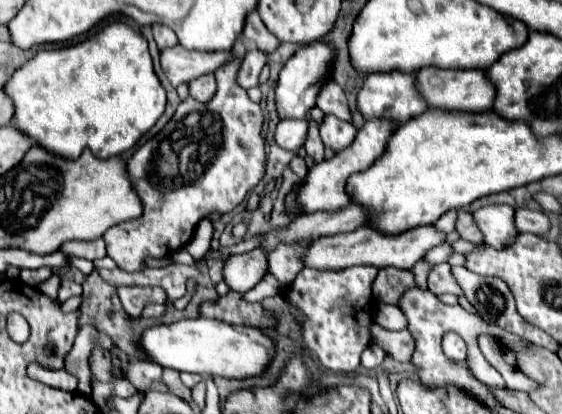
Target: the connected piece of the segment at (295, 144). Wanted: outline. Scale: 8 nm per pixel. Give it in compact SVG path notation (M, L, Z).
M284 119L276 127L276 145L288 151L296 151L304 145L308 131L308 119Z

